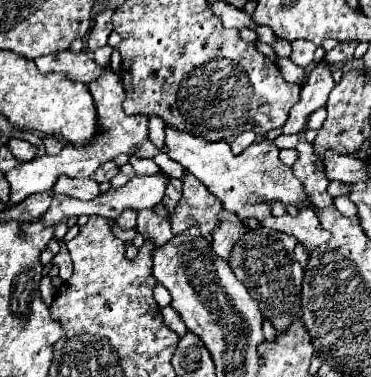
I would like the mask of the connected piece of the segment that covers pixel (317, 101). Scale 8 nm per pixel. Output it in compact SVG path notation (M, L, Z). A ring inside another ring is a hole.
M317 63L315 69L309 73L305 83L301 85L301 99L295 103L295 109L291 109L287 123L281 127L283 133L299 133L309 115L321 107L325 107L327 97L331 89L335 87L335 81L331 77L331 71L325 63Z

